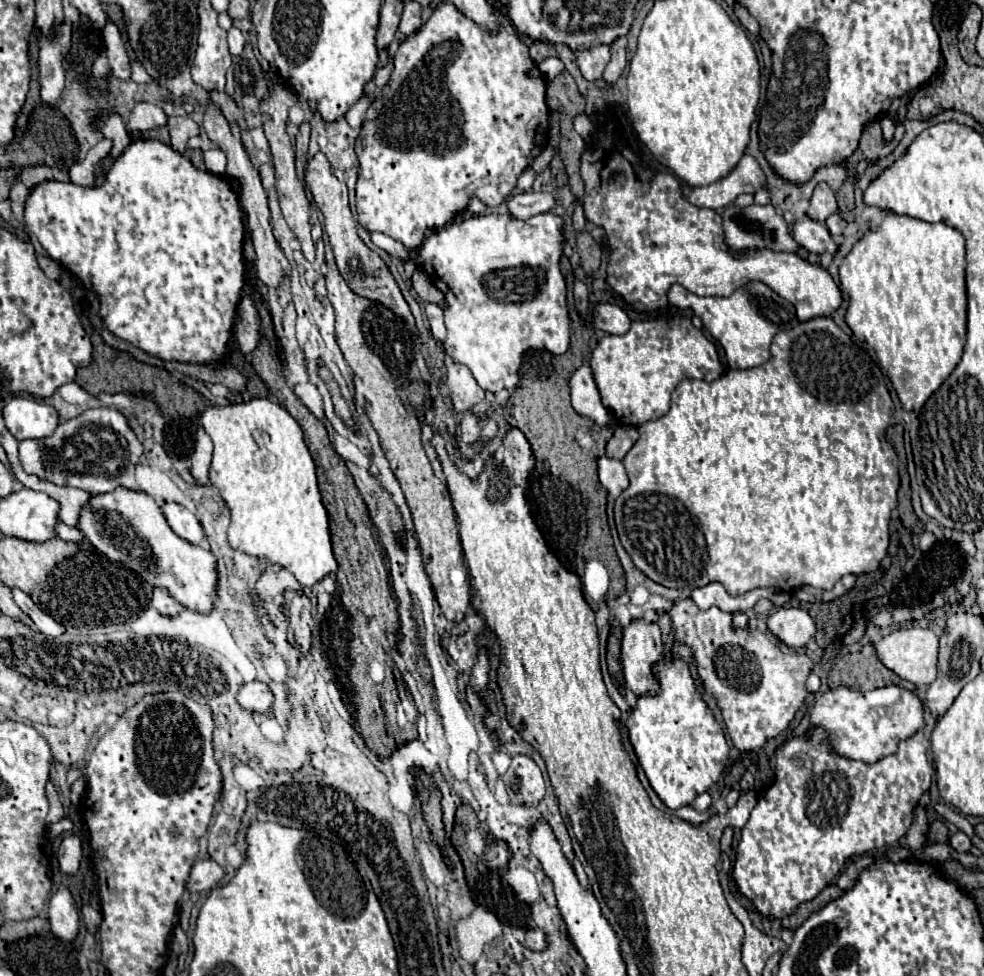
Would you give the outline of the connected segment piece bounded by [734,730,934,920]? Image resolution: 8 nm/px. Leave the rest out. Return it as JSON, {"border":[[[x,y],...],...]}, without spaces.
{"border":[[[820,730],[810,738],[794,738],[776,750],[776,782],[758,798],[736,850],[734,880],[738,890],[754,902],[758,912],[768,918],[784,918],[808,900],[814,900],[842,870],[844,862],[854,854],[880,850],[898,842],[912,824],[912,812],[920,796],[930,788],[932,760],[928,760],[928,740],[922,732],[902,740],[898,750],[878,764],[852,762],[832,754]]]}

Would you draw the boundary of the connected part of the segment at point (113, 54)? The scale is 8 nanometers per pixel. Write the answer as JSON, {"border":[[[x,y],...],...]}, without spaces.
{"border":[[[108,26],[108,30],[104,30],[104,40],[106,40],[106,48],[108,48],[108,62],[110,68],[114,72],[116,78],[120,80],[128,80],[130,78],[130,64],[128,64],[128,56],[120,38],[120,32],[116,30],[116,26]]]}

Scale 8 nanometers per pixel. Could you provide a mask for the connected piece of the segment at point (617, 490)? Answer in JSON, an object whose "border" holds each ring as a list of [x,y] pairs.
{"border":[[[606,456],[598,460],[598,476],[600,476],[602,486],[614,498],[618,498],[630,484],[624,464],[620,460],[612,460],[612,458],[606,458]]]}

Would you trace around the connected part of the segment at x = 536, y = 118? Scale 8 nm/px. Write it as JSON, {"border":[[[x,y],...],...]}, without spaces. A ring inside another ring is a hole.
{"border":[[[440,2],[436,6],[436,10],[432,12],[430,20],[412,36],[408,36],[396,50],[394,56],[394,70],[390,76],[390,82],[382,88],[382,92],[376,96],[376,100],[372,102],[372,106],[368,108],[368,112],[364,114],[364,124],[362,124],[362,132],[356,140],[356,154],[360,160],[360,172],[358,172],[358,182],[356,182],[356,210],[358,210],[358,220],[366,230],[376,230],[382,232],[398,242],[402,242],[406,248],[416,250],[422,240],[424,234],[432,228],[440,228],[448,222],[452,222],[452,218],[466,208],[470,198],[480,198],[486,206],[498,206],[514,188],[516,188],[516,180],[518,176],[532,164],[534,158],[534,150],[538,148],[538,144],[544,144],[548,138],[548,118],[550,118],[550,110],[546,106],[546,80],[540,76],[530,76],[530,70],[534,70],[536,64],[532,62],[528,48],[518,40],[516,32],[510,32],[508,28],[498,28],[498,30],[486,30],[480,24],[476,24],[474,20],[470,20],[468,16],[464,16],[454,4],[450,2]],[[456,116],[462,120],[462,128],[460,134],[446,134],[450,130],[456,132]]]}

